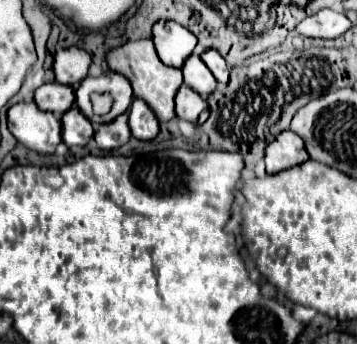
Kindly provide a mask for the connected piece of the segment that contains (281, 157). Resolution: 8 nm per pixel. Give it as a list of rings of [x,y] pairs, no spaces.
[[[282,131],[276,141],[272,141],[266,147],[266,171],[276,173],[282,169],[290,169],[294,165],[300,165],[308,159],[308,153],[304,149],[304,141],[292,133]]]

